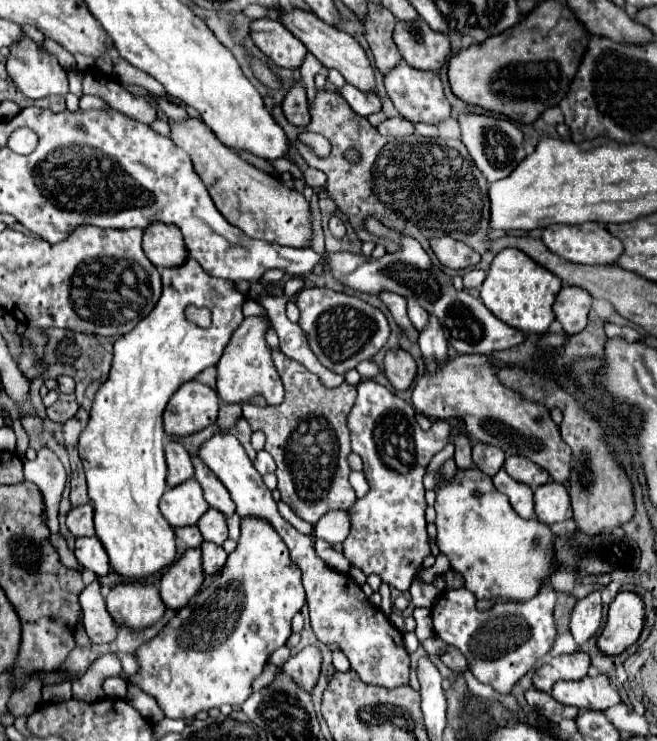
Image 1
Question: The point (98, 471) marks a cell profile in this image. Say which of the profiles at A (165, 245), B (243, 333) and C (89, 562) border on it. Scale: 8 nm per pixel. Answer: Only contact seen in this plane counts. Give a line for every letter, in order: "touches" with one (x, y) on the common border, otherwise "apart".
A: touches (175, 266)
B: touches (229, 340)
C: touches (105, 549)

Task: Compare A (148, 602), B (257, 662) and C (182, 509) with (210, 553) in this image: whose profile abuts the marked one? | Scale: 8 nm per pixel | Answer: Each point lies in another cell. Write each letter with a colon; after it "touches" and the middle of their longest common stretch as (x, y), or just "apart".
A: apart
B: touches (219, 569)
C: apart

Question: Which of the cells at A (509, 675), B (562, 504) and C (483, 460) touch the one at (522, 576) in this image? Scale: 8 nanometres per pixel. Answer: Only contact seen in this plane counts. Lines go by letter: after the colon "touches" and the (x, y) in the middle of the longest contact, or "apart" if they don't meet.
A: touches (524, 601)
B: touches (542, 521)
C: touches (482, 472)

